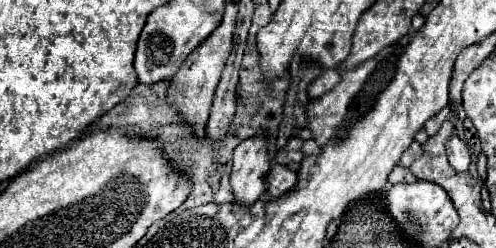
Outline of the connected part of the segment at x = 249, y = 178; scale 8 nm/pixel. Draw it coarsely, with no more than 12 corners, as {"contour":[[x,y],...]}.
{"contour":[[262,136],[234,150],[234,202],[252,206],[266,192],[270,158]]}

